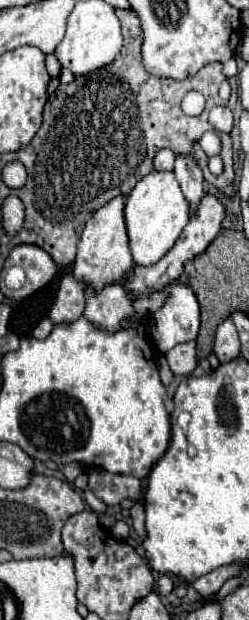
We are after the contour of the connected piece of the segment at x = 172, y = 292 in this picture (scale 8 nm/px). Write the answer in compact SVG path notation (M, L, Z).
M185 282L169 286L165 304L151 318L151 330L153 342L161 352L169 352L173 346L197 338L199 304Z

